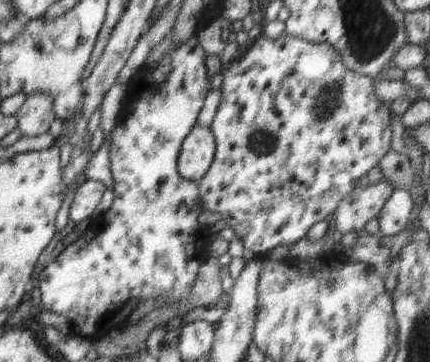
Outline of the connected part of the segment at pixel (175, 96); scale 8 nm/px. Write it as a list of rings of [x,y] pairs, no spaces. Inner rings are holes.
[[[197,35],[191,37],[187,43],[183,43],[181,47],[171,51],[167,57],[161,59],[161,63],[155,64],[154,67],[148,67],[145,63],[138,69],[137,73],[126,84],[126,95],[123,99],[123,111],[117,117],[117,126],[112,132],[112,143],[110,152],[110,174],[112,175],[112,184],[109,184],[113,189],[114,201],[111,207],[97,216],[94,219],[94,225],[90,234],[75,246],[67,246],[65,250],[53,260],[49,260],[45,265],[44,270],[39,275],[39,289],[41,289],[42,308],[45,311],[50,311],[57,314],[70,316],[71,322],[75,322],[73,330],[75,334],[84,334],[78,337],[84,340],[98,340],[106,334],[113,335],[118,332],[123,324],[121,322],[113,322],[114,315],[121,312],[121,309],[127,303],[127,300],[137,300],[137,302],[147,301],[150,298],[158,300],[160,306],[169,306],[173,303],[187,299],[191,293],[192,284],[195,282],[197,272],[201,264],[209,258],[208,248],[210,239],[212,238],[212,231],[210,227],[200,224],[197,220],[200,208],[197,204],[198,181],[187,180],[179,176],[177,161],[179,158],[179,151],[183,139],[192,131],[192,128],[197,124],[197,119],[203,106],[205,97],[210,91],[211,77],[207,74],[206,56],[207,52],[197,41]]]

